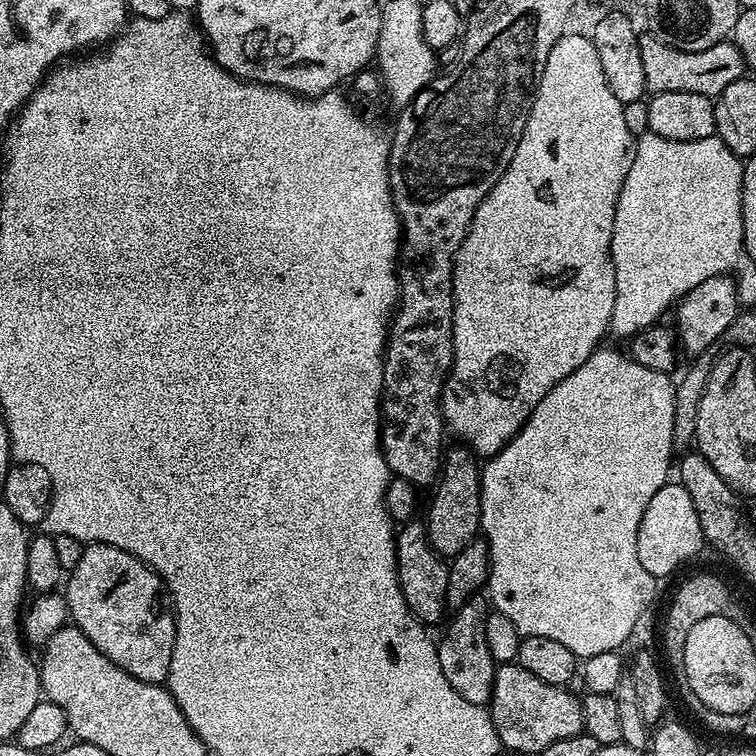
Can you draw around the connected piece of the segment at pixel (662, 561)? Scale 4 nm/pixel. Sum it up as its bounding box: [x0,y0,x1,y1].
[638,482,706,578]

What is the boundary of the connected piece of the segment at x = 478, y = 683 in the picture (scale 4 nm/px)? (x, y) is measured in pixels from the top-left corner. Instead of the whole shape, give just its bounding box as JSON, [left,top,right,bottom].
[436,599,498,705]

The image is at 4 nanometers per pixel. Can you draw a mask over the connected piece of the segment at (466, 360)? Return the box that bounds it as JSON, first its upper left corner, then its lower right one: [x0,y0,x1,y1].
[440,35,634,458]

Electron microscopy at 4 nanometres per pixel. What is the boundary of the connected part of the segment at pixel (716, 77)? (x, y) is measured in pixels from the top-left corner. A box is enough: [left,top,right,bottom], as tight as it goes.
[640,34,746,98]

